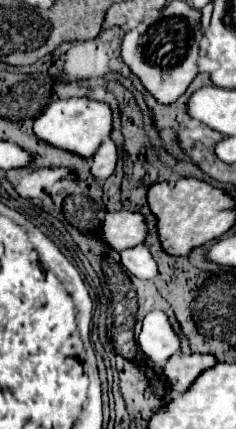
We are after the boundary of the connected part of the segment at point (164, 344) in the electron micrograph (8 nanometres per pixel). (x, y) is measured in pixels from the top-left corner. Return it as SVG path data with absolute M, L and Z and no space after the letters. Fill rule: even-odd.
M152 310L142 324L138 336L142 352L160 368L166 360L180 350L180 334L170 324L168 316L162 310Z

